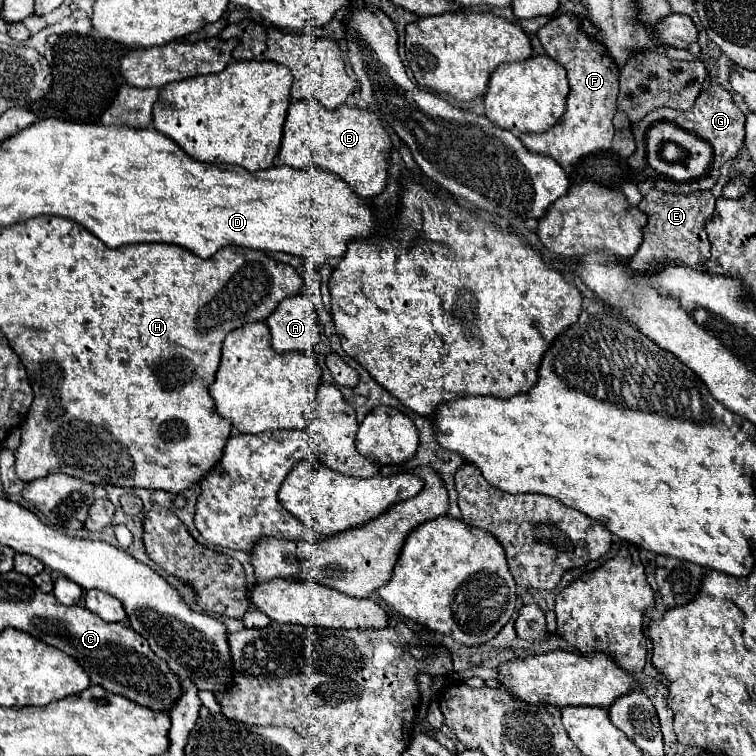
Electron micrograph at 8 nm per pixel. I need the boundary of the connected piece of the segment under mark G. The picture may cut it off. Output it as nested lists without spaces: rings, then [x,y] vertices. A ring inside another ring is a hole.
[[[708,85],[706,91],[702,91],[694,103],[694,107],[690,109],[690,113],[664,113],[664,109],[656,109],[652,113],[648,113],[640,123],[634,123],[632,125],[632,133],[634,133],[634,139],[636,139],[636,153],[628,159],[628,165],[632,169],[642,169],[644,167],[644,157],[646,157],[646,131],[656,123],[656,121],[670,121],[674,125],[678,125],[680,129],[684,131],[690,131],[694,135],[698,135],[700,139],[708,141],[712,145],[712,151],[714,151],[714,159],[710,163],[710,169],[706,175],[698,177],[692,181],[692,185],[672,185],[672,191],[676,193],[692,193],[696,189],[712,189],[714,183],[718,181],[720,177],[720,165],[730,159],[730,157],[736,157],[738,151],[742,149],[742,141],[744,141],[744,115],[742,111],[734,105],[730,93],[720,87],[720,85]]]

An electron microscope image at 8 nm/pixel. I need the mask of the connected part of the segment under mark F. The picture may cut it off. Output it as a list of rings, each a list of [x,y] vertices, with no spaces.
[[[564,13],[544,25],[538,33],[540,43],[546,49],[546,55],[564,65],[568,71],[568,103],[560,121],[540,135],[522,133],[520,141],[532,153],[542,153],[556,159],[560,165],[574,165],[580,157],[610,149],[614,137],[612,117],[616,113],[616,97],[618,97],[618,67],[614,59],[608,55],[606,47],[580,31],[576,17],[572,13]]]

